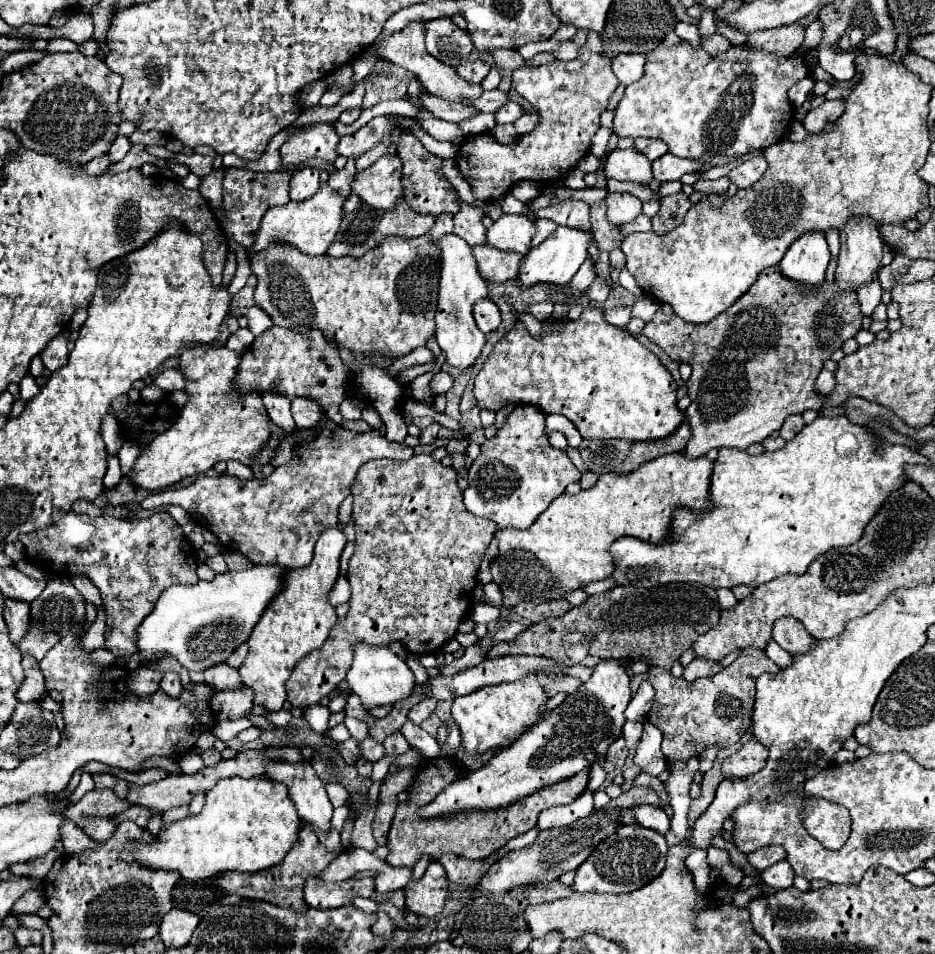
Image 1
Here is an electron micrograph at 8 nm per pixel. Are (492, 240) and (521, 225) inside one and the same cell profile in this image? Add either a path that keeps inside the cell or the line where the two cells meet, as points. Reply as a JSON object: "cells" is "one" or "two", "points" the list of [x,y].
{"cells":"one","points":[[505,227]]}

